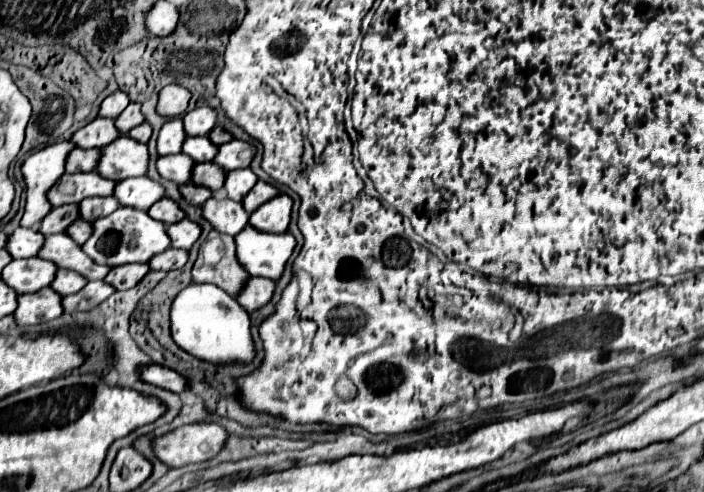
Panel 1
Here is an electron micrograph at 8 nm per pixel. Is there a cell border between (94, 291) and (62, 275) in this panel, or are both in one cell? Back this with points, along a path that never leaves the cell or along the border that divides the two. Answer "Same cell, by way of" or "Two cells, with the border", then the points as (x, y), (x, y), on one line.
Two cells, with the border (62, 297), (70, 296), (71, 294), (76, 294), (77, 292), (80, 292), (85, 287), (85, 284), (87, 284), (88, 281)

